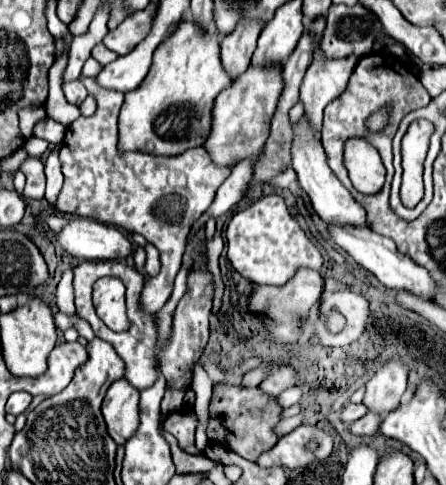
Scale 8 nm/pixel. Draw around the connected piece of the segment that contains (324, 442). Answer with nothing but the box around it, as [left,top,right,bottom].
[258,425,334,469]

